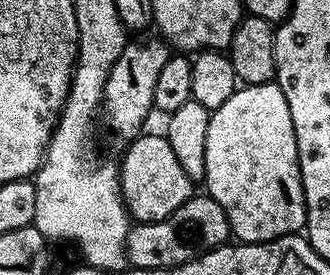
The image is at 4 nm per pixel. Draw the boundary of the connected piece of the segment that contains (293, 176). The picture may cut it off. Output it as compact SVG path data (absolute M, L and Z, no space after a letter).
M276 81L254 86L242 85L223 103L223 108L212 111L207 124L207 168L204 189L227 212L230 235L238 243L270 242L286 238L305 228L305 193L301 183L301 169L297 159L295 128L291 124L291 108L277 87Z

